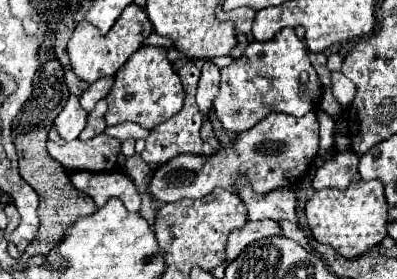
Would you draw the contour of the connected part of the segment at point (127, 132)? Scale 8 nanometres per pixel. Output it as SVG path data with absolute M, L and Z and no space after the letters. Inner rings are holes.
M123 123L123 125L115 125L115 127L107 127L105 133L115 137L115 139L119 139L121 143L125 139L145 139L149 135L149 131L139 127L137 123Z

